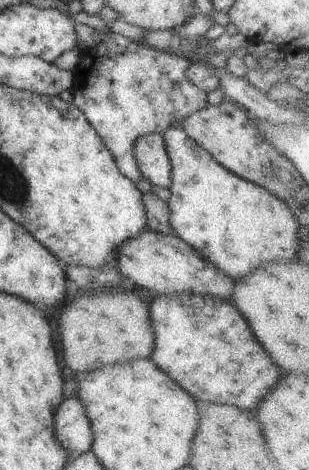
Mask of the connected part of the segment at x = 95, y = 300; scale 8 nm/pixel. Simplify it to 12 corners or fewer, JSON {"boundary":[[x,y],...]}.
{"boundary":[[132,289],[82,292],[60,319],[72,371],[150,357]]}

